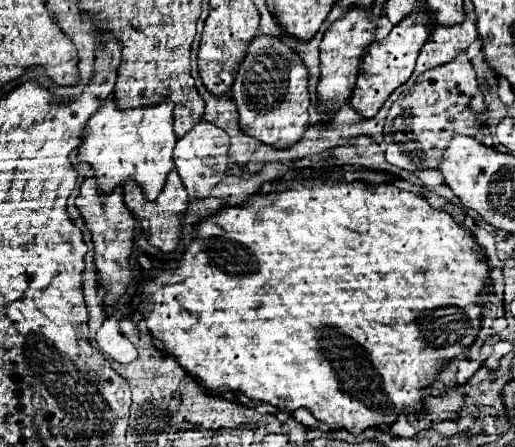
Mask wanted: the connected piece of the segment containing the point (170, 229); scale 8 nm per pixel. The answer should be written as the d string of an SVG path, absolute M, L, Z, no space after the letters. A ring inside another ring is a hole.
M176 169L170 171L170 175L168 175L168 179L166 179L166 185L162 187L162 191L160 191L160 195L158 195L156 201L144 199L144 191L140 191L140 187L136 187L136 183L124 183L122 189L124 189L124 203L126 203L126 207L140 219L140 227L142 227L144 233L148 235L148 241L150 241L154 247L158 247L158 249L162 249L162 251L166 251L166 253L174 251L176 245L178 245L178 237L180 237L182 213L184 213L186 207L188 207L188 195L186 195L186 191L184 191L184 185L180 183L178 171L176 171Z

